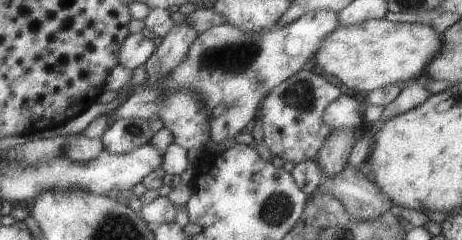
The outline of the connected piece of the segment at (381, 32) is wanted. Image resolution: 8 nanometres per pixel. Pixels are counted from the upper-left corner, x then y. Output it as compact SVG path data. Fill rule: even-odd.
M372 19L350 26L339 25L324 36L318 52L312 56L326 72L348 88L370 92L395 84L408 84L424 77L428 66L442 46L442 36L424 21L418 24L395 23L388 19Z

